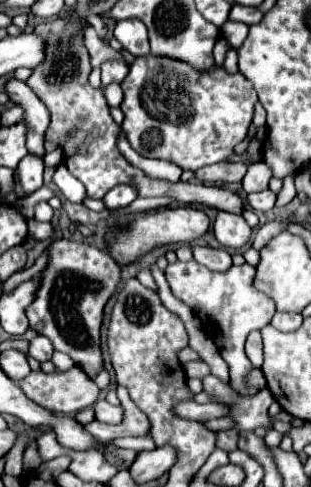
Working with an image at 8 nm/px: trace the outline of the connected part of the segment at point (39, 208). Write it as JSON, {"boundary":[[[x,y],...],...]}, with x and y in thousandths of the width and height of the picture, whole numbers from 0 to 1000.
{"boundary":[[[148,413],[129,415],[113,425],[109,450],[129,456],[161,456],[174,441],[174,431]]]}

